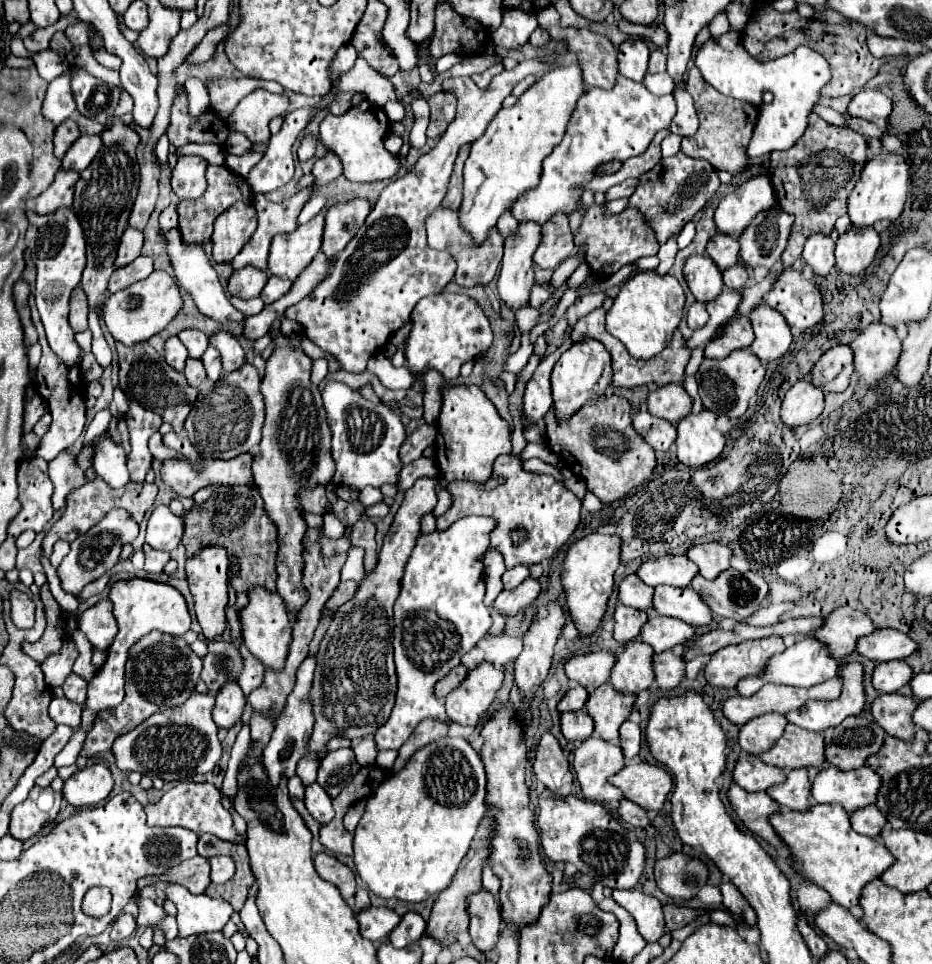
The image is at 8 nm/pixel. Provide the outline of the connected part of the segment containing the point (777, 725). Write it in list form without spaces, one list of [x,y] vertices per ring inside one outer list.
[[[775,713],[747,721],[739,731],[741,749],[749,755],[761,755],[769,751],[775,745],[775,741],[783,735],[787,723],[789,721],[785,719],[785,715],[775,715]]]

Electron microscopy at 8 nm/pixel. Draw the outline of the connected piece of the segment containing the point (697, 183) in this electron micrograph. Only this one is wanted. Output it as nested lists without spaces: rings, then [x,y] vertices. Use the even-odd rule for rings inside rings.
[[[677,153],[669,159],[661,159],[649,173],[639,177],[639,187],[629,197],[629,207],[637,207],[647,223],[653,227],[659,243],[663,245],[671,235],[677,235],[685,223],[689,223],[715,195],[721,181],[717,171],[705,159],[691,159]]]

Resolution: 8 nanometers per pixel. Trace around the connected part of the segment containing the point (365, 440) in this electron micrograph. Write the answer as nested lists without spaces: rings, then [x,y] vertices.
[[[327,383],[321,395],[327,409],[329,427],[333,431],[333,459],[337,463],[333,481],[337,485],[347,485],[357,491],[367,485],[377,489],[385,483],[395,485],[399,481],[399,471],[403,469],[399,449],[407,439],[399,415],[385,403],[373,403],[363,399],[357,391],[343,383]]]

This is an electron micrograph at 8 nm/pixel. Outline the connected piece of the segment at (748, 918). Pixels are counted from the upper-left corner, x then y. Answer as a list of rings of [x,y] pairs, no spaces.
[[[729,881],[719,885],[719,887],[721,887],[721,893],[723,893],[723,905],[727,907],[727,911],[735,913],[735,915],[741,915],[747,925],[755,925],[757,923],[755,911],[747,903],[747,899],[741,895],[741,891],[733,883],[729,883]]]

